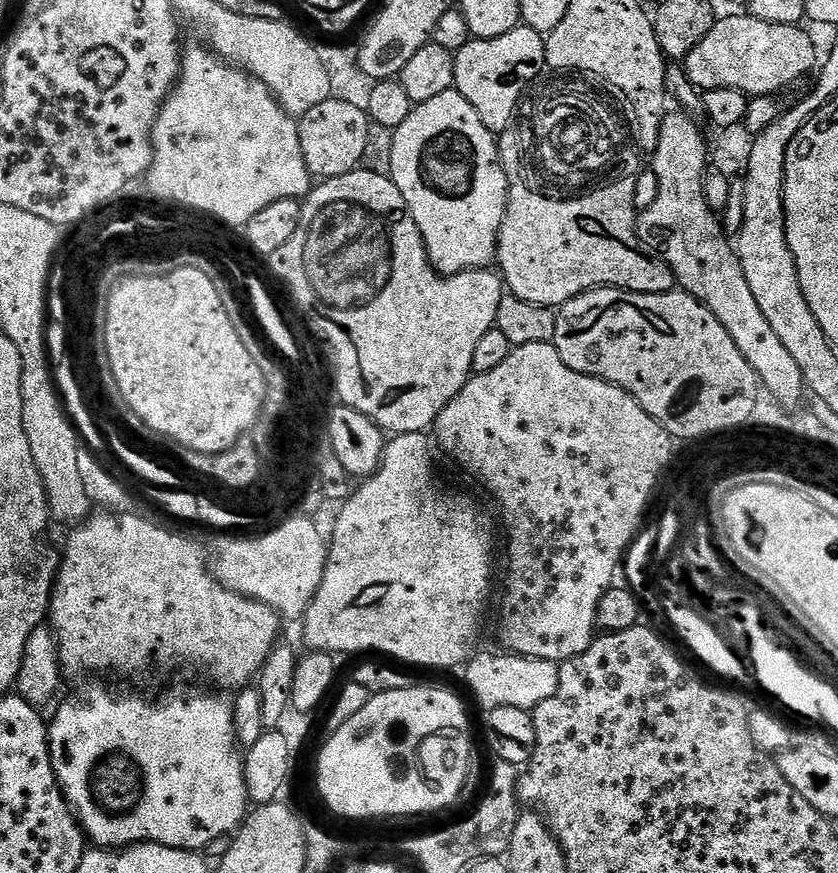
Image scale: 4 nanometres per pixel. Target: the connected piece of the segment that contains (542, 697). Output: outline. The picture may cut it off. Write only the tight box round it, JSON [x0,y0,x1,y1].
[463,652,560,713]

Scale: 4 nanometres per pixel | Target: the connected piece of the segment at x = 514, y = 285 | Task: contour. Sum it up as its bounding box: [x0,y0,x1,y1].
[495,127,677,310]

